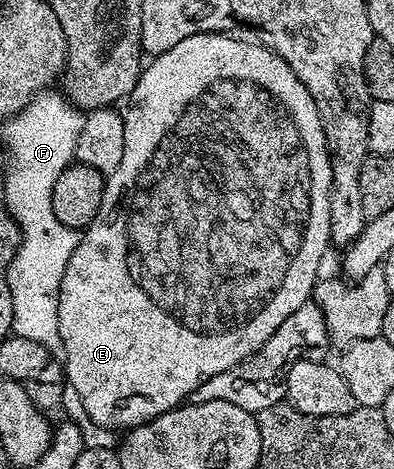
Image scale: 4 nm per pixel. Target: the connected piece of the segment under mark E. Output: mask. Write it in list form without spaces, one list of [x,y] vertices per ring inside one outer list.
[[[195,32],[190,38],[182,38],[178,46],[170,46],[170,50],[151,57],[143,65],[127,104],[128,109],[122,112],[126,126],[122,162],[118,162],[118,170],[107,177],[102,206],[94,222],[83,229],[74,254],[70,254],[58,294],[58,330],[67,387],[80,395],[85,414],[98,427],[119,430],[137,428],[171,408],[179,408],[202,382],[210,382],[214,374],[222,374],[222,370],[230,370],[230,366],[253,356],[298,306],[313,299],[321,275],[320,263],[330,249],[332,239],[332,163],[328,160],[328,143],[318,106],[314,106],[310,90],[298,82],[298,74],[294,74],[278,54],[261,44],[224,36],[221,32]]]

